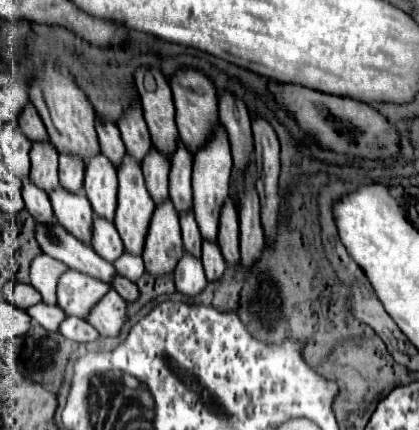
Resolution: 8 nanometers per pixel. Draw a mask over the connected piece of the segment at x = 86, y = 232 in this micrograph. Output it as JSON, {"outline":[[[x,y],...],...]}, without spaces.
{"outline":[[[57,188],[49,192],[49,200],[53,204],[55,218],[65,230],[73,232],[75,238],[91,246],[93,234],[93,208],[83,192],[67,192],[65,188]]]}

